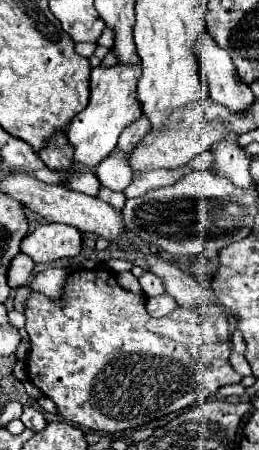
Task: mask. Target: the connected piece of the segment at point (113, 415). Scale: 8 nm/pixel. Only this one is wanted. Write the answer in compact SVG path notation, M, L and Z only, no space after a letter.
M110 268L76 270L68 274L62 298L56 302L42 292L30 290L24 314L24 328L30 336L30 352L26 358L30 382L58 406L60 416L90 430L116 434L140 428L160 416L188 408L206 396L214 396L220 386L242 380L228 362L232 346L226 310L222 306L202 306L200 310L176 308L176 312L166 318L152 318L144 308L144 296L124 290Z

